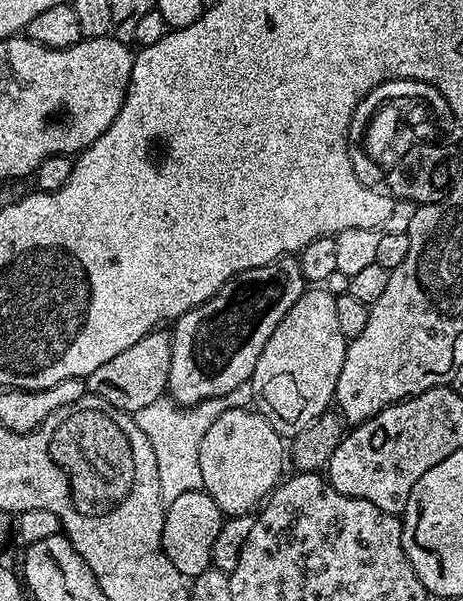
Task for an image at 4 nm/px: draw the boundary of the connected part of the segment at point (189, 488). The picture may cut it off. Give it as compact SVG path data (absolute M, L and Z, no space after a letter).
M252 381L239 384L231 392L218 398L203 400L194 406L178 406L168 397L162 396L155 404L147 404L147 408L139 408L136 412L137 423L151 440L151 448L155 452L155 464L159 468L159 488L166 504L173 502L175 496L183 496L183 492L195 492L203 487L203 472L199 468L199 444L203 444L203 436L219 416L228 410L243 410L253 406Z

